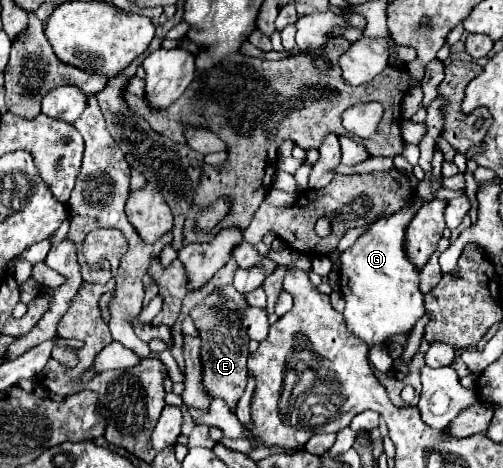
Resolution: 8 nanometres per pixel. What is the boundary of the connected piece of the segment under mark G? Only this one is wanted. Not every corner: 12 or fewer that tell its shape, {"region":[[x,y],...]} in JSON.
{"region":[[414,204],[342,252],[348,330],[368,346],[426,314],[404,254]]}

